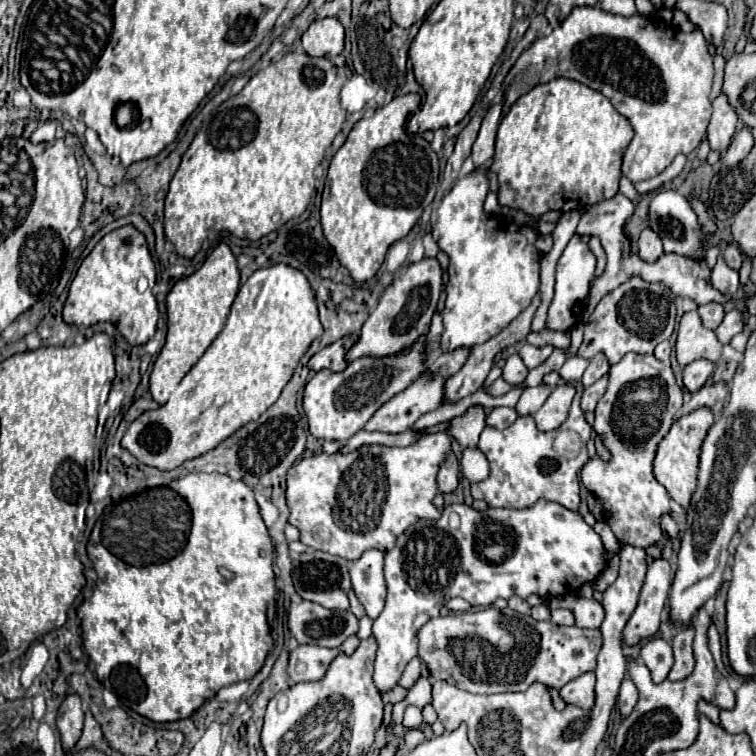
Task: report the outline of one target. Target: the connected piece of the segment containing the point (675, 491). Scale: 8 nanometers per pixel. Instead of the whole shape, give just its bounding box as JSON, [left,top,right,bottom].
[653,407,713,507]

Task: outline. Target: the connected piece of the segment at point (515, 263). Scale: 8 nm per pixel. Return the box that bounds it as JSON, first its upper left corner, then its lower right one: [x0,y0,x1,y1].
[431,169,539,351]

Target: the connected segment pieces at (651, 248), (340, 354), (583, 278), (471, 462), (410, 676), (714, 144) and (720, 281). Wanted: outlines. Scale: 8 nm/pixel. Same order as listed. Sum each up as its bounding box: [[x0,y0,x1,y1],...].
[[639,227,663,261],[309,339,347,371],[547,235,597,331],[459,447,489,483],[399,659,421,689],[707,95,737,151],[711,257,739,295]]

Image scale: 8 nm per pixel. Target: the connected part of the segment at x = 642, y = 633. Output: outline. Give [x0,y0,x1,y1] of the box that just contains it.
[623,557,671,645]

